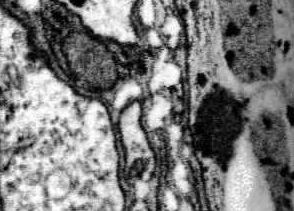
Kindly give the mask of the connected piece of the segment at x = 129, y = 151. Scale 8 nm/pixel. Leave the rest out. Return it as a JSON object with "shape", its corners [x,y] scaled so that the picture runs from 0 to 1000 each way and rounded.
{"shape":[[[449,479],[408,545],[408,602],[415,602],[415,687],[429,716],[429,782],[422,820],[449,820],[442,858],[510,858],[517,820],[531,801],[531,735],[503,678],[497,621],[476,583],[483,545],[483,488]]]}

